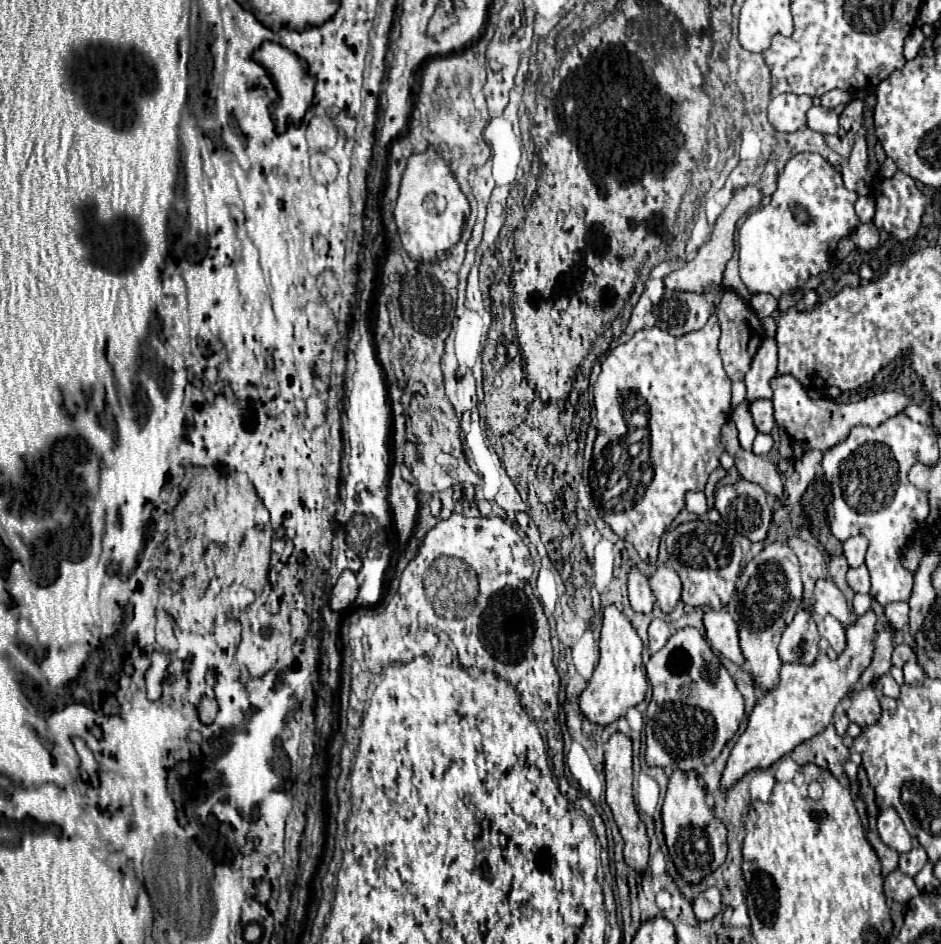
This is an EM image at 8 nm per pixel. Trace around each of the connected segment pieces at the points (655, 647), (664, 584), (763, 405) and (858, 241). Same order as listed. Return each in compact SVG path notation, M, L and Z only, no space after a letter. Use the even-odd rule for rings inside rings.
M655 617L649 625L649 649L651 653L657 653L671 637L671 627L665 619L661 617Z
M661 563L657 567L657 571L649 577L649 585L657 597L657 605L663 613L673 611L673 607L679 603L681 599L681 579L677 575L677 571L667 565Z
M769 399L753 401L751 403L751 415L753 415L757 431L771 433L771 429L775 427L775 417L773 417L773 403Z
M873 221L865 223L865 225L859 225L853 233L853 243L857 245L859 251L871 251L877 247L879 243L879 231L877 227L873 225Z

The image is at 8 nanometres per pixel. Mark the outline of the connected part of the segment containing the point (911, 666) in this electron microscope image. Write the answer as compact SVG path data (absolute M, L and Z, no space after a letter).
M913 661L905 663L903 673L905 673L905 683L909 683L909 685L919 685L919 683L923 683L923 679L925 679L925 673L923 673L923 669L919 667L919 663L913 663Z

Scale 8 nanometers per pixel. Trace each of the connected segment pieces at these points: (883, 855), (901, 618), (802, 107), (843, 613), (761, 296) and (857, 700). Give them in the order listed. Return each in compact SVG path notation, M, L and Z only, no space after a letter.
M869 829L869 831L867 831L867 837L869 837L869 843L873 845L875 853L879 855L879 861L881 861L881 875L887 877L889 873L893 873L893 871L897 869L899 853L893 851L891 847L887 847L885 843L881 843L881 839L877 837L877 831L875 831L875 829Z
M889 603L885 607L885 617L887 617L887 623L891 625L893 633L897 633L903 625L907 625L907 615L909 615L909 607L907 603Z
M781 93L771 97L769 103L769 123L783 133L797 131L807 125L807 109L811 107L809 95Z
M819 581L815 585L815 617L821 619L825 615L833 615L843 627L855 623L857 615L847 607L847 599L843 591L833 581Z
M757 293L757 295L751 297L751 303L749 305L757 313L757 317L763 319L763 317L769 317L775 311L777 299L773 295L767 295L767 293Z
M863 687L861 691L853 693L853 701L847 711L849 721L857 723L859 727L869 727L871 723L879 721L879 715L881 715L881 703L873 687Z

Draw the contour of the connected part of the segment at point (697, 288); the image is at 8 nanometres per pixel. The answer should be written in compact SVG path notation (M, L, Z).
M747 185L743 187L741 191L737 191L731 199L731 203L725 207L725 211L719 215L715 227L713 227L713 235L711 235L711 241L707 245L703 245L695 259L685 263L681 269L669 273L665 277L665 287L667 289L677 289L677 291L695 291L695 293L715 293L715 287L721 287L721 281L723 281L723 271L725 271L725 265L727 261L731 259L733 255L733 235L735 235L735 225L737 221L751 209L751 207L757 207L761 203L763 195L759 191L759 187L755 185Z

